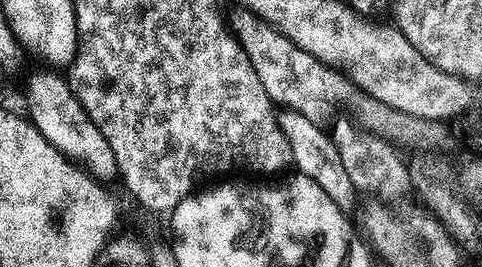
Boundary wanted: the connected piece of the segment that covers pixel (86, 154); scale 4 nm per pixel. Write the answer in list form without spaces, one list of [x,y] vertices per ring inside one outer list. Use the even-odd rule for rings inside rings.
[[[51,69],[45,71],[47,72],[35,74],[30,79],[28,85],[25,85],[29,105],[28,116],[31,123],[37,126],[38,130],[45,135],[45,139],[53,143],[62,154],[65,154],[68,160],[82,165],[83,169],[96,181],[111,183],[111,180],[116,180],[118,178],[119,168],[117,167],[117,159],[113,149],[109,146],[109,141],[97,129],[97,125],[89,119],[88,113],[77,99],[70,82],[64,76],[62,78],[57,74],[60,72]]]

